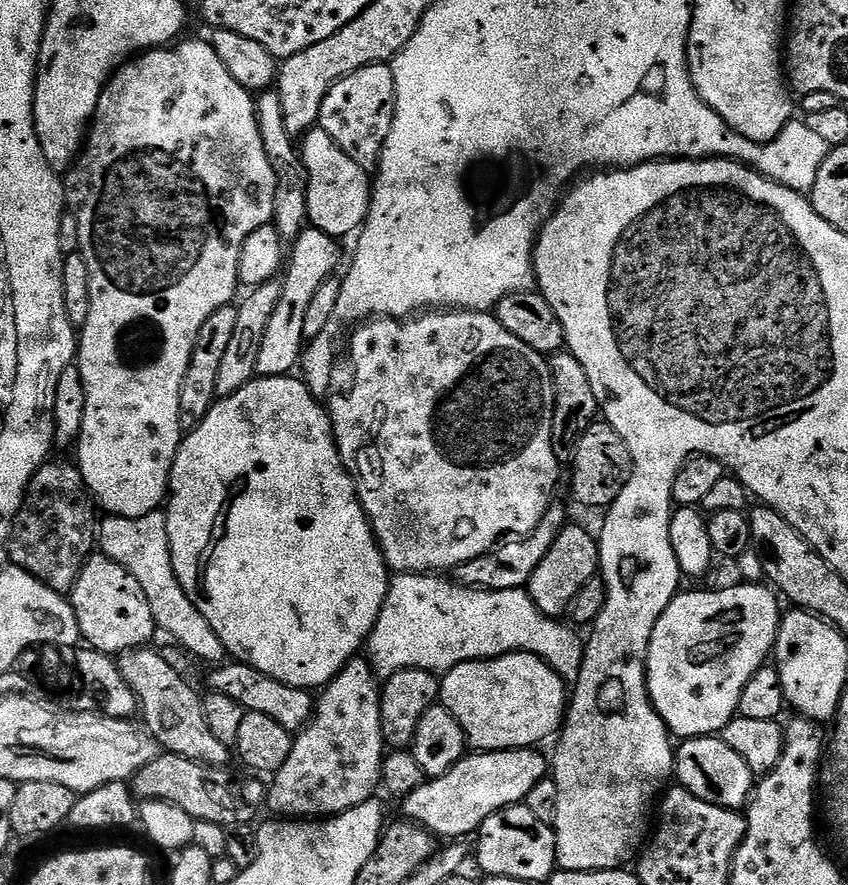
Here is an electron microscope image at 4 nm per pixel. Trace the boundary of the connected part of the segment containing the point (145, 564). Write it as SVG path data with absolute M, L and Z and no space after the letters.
M157 510L142 518L122 518L105 515L98 524L98 548L118 566L122 566L142 586L146 602L150 602L150 614L154 614L156 627L174 634L177 645L197 661L205 660L208 666L216 666L225 659L226 653L216 631L202 618L198 606L190 602L186 590L174 574L170 558L170 544L166 534L167 515Z

